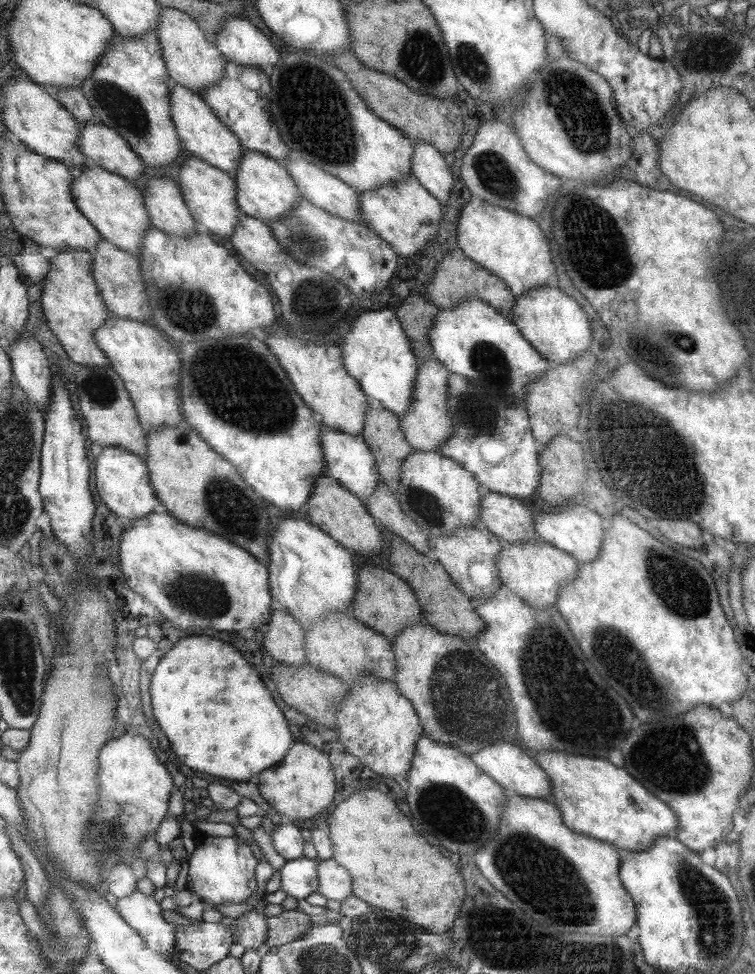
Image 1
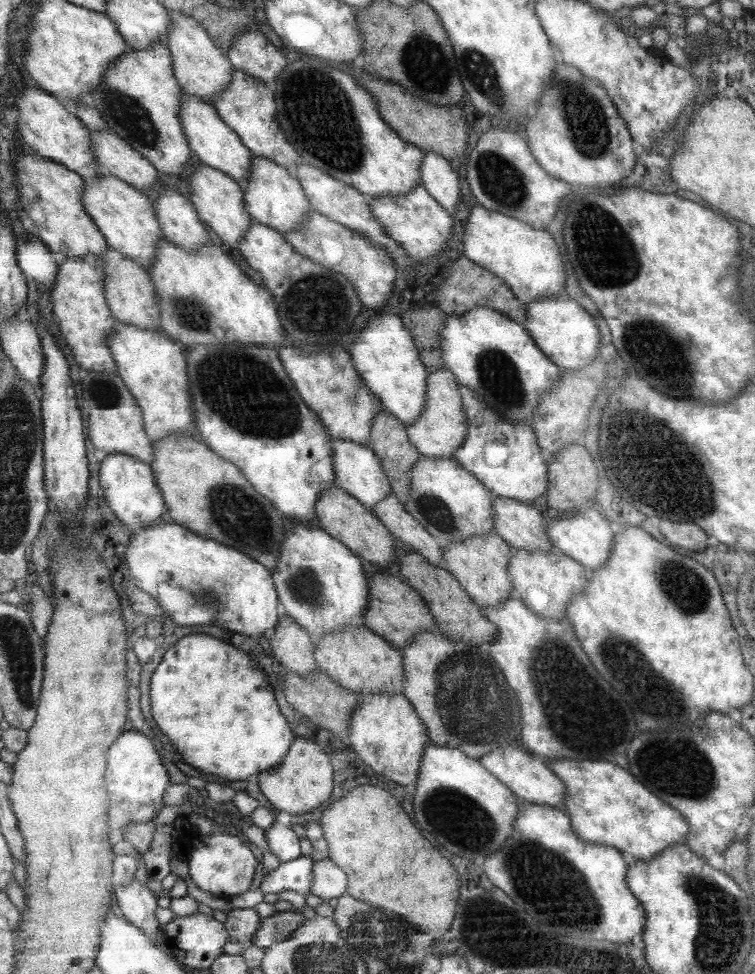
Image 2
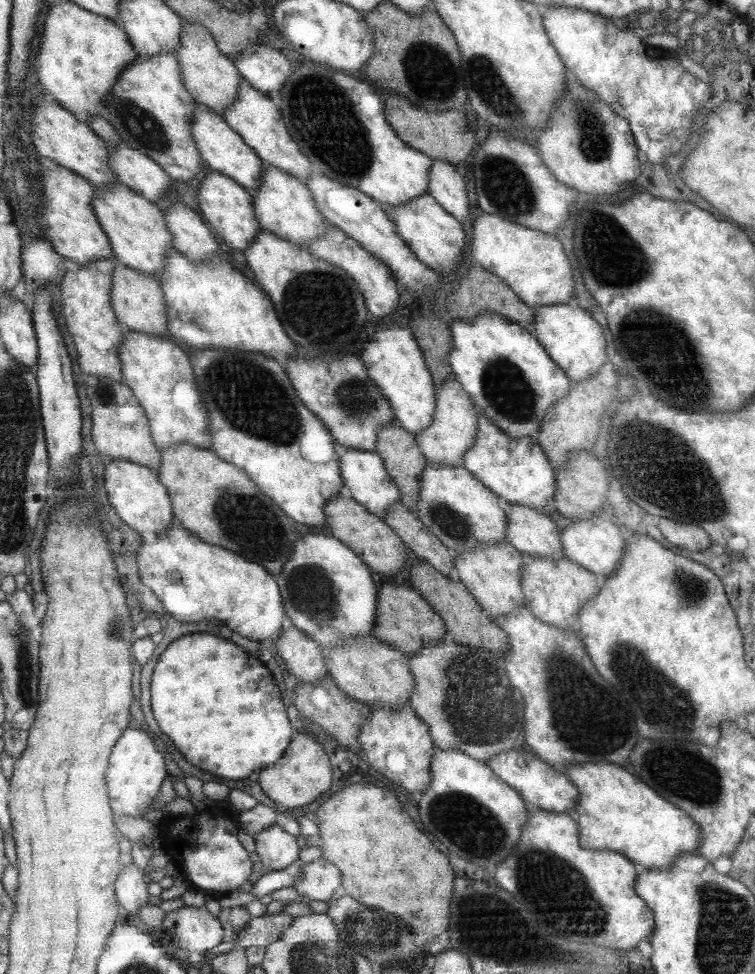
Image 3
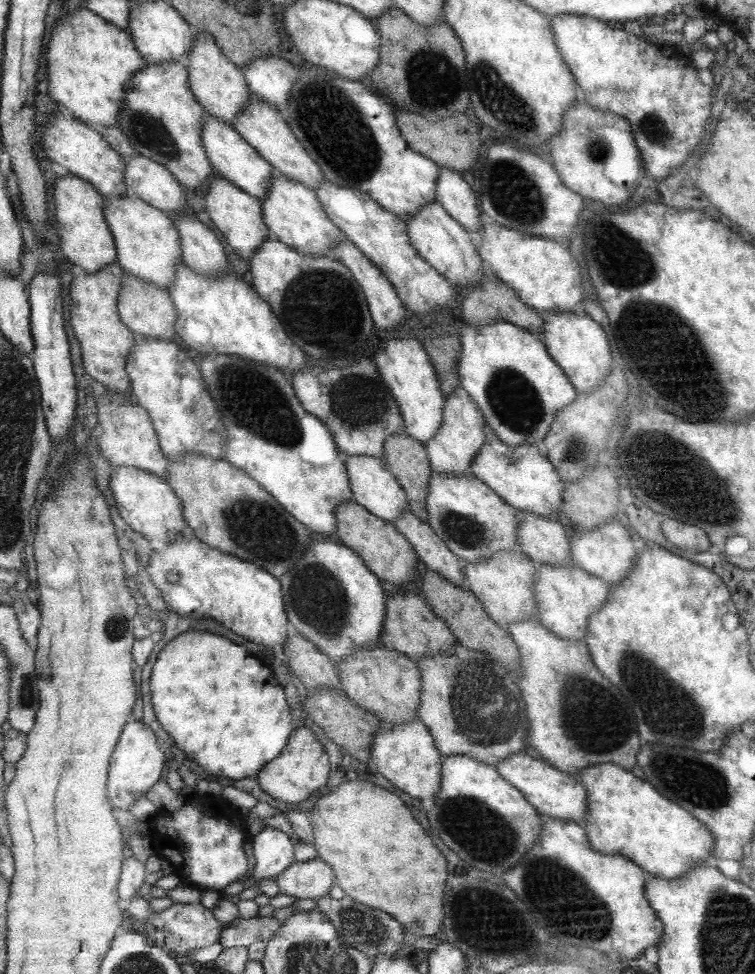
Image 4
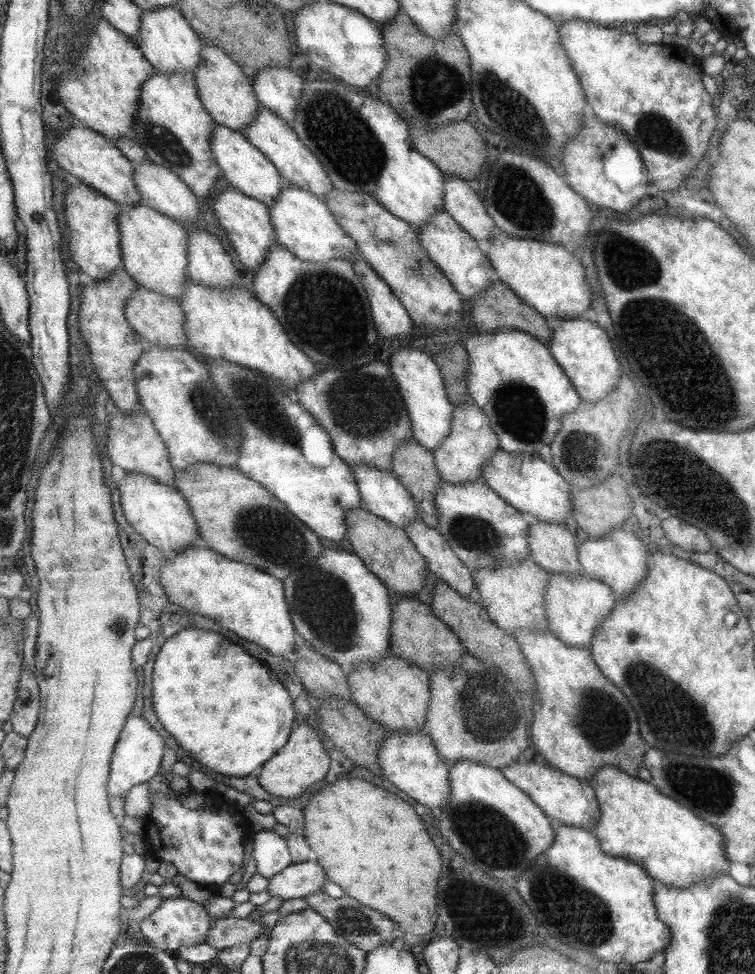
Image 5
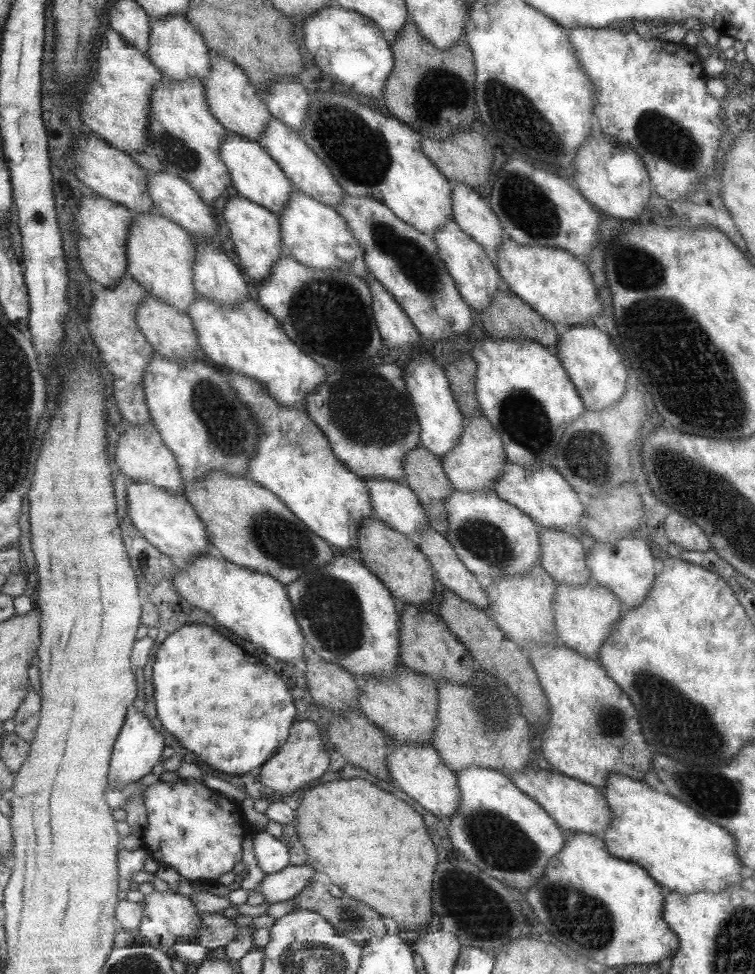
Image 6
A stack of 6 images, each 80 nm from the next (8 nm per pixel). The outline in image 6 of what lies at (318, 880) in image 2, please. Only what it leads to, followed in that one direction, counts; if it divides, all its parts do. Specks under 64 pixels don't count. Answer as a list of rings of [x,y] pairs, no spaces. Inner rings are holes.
[[[309,864],[304,866],[290,865],[279,873],[266,874],[260,893],[264,895],[264,900],[271,905],[278,902],[293,900],[301,894],[313,880],[313,875],[317,870]]]

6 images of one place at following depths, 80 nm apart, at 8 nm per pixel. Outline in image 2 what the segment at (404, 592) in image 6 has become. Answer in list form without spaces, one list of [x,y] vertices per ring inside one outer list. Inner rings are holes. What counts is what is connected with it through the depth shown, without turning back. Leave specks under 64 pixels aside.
[[[334,485],[325,492],[317,503],[317,516],[315,524],[319,524],[319,528],[348,545],[357,556],[386,569],[391,566],[392,561],[397,563],[398,558],[395,554],[397,546],[395,546],[393,533],[374,512],[368,510],[360,501],[357,501],[356,497],[344,489]]]

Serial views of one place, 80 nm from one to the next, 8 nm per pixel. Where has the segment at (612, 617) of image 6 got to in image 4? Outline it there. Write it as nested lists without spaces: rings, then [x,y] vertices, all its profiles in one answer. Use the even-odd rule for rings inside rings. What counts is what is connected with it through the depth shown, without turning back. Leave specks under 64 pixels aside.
[[[537,564],[533,590],[536,593],[536,611],[539,623],[551,634],[565,641],[582,642],[592,614],[608,599],[612,590],[600,577],[591,576],[579,566]]]

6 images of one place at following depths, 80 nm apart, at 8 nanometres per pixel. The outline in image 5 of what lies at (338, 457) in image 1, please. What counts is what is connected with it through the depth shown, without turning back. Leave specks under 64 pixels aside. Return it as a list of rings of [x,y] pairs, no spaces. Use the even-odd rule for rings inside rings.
[[[366,464],[355,466],[353,472],[360,484],[363,509],[402,529],[421,519],[411,491],[395,472],[383,472]]]

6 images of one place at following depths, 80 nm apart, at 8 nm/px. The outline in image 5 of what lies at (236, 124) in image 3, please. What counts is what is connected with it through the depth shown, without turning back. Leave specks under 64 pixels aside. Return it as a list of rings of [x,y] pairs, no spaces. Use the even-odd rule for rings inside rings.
[[[260,104],[260,114],[256,120],[245,127],[243,134],[261,149],[280,170],[286,182],[294,187],[312,192],[315,196],[325,200],[326,194],[335,190],[336,186],[328,175],[325,166],[317,160],[317,156],[309,150],[309,147],[300,139],[297,131],[290,122],[285,121],[268,107]]]

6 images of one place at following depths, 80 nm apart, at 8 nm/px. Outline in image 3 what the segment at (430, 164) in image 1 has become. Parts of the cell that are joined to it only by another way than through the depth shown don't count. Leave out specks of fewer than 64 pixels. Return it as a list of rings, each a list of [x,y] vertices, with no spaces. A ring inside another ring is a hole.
[[[434,160],[432,166],[432,178],[430,178],[429,194],[437,199],[437,202],[457,217],[463,224],[471,218],[471,200],[467,192],[467,182],[463,176],[445,160]]]

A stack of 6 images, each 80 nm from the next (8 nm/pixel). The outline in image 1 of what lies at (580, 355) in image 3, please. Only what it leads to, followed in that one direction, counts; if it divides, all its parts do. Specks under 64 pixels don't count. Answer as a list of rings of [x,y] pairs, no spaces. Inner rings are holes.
[[[540,286],[530,290],[517,299],[516,307],[508,313],[509,318],[517,324],[525,340],[548,361],[549,364],[565,365],[575,361],[584,354],[591,344],[591,328],[585,312],[575,300],[559,292],[557,286]]]

